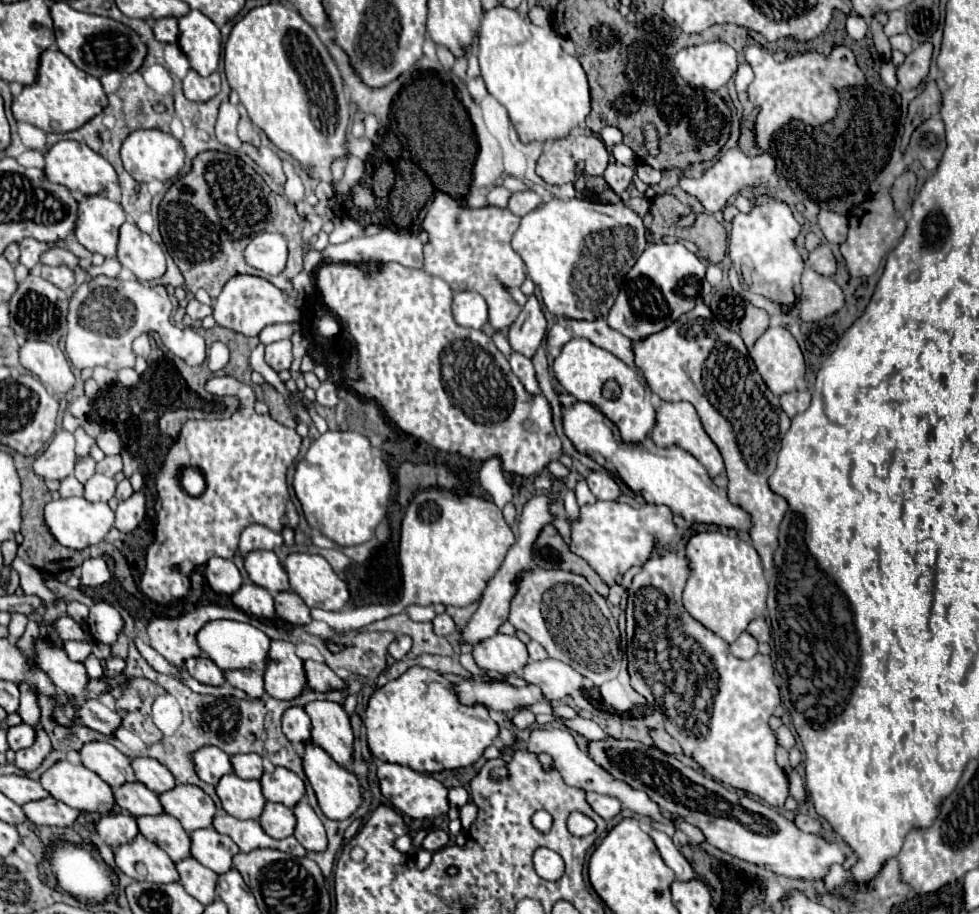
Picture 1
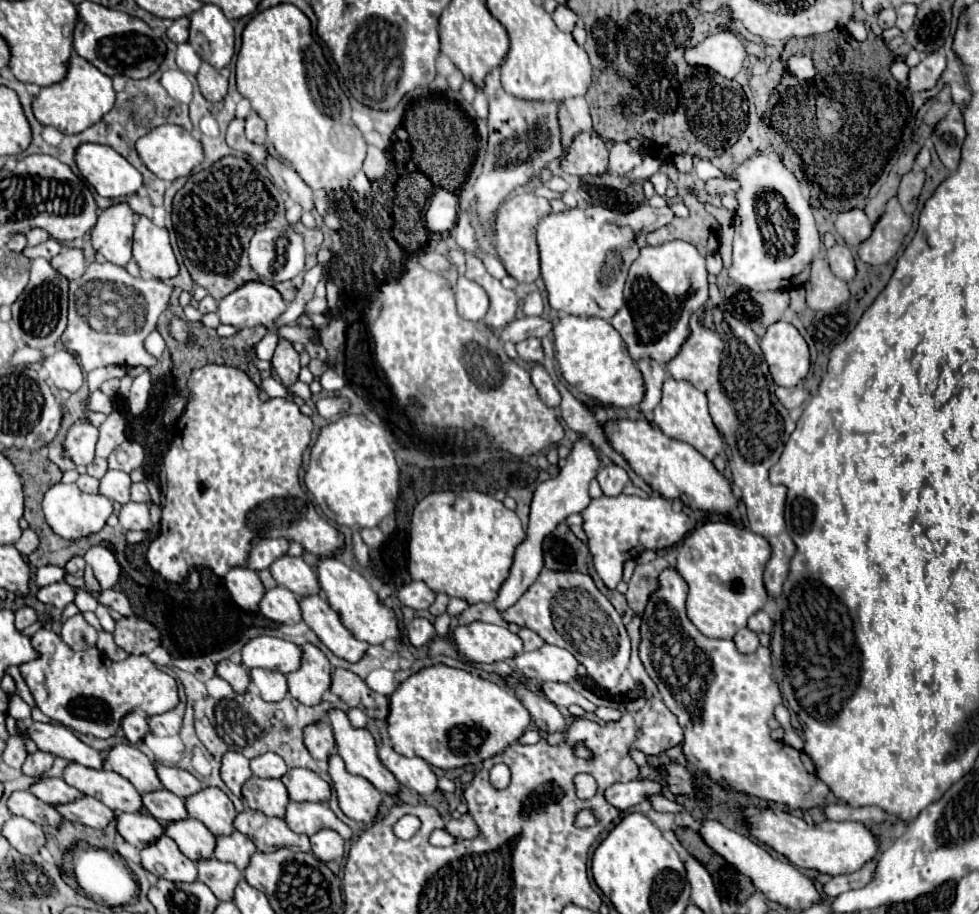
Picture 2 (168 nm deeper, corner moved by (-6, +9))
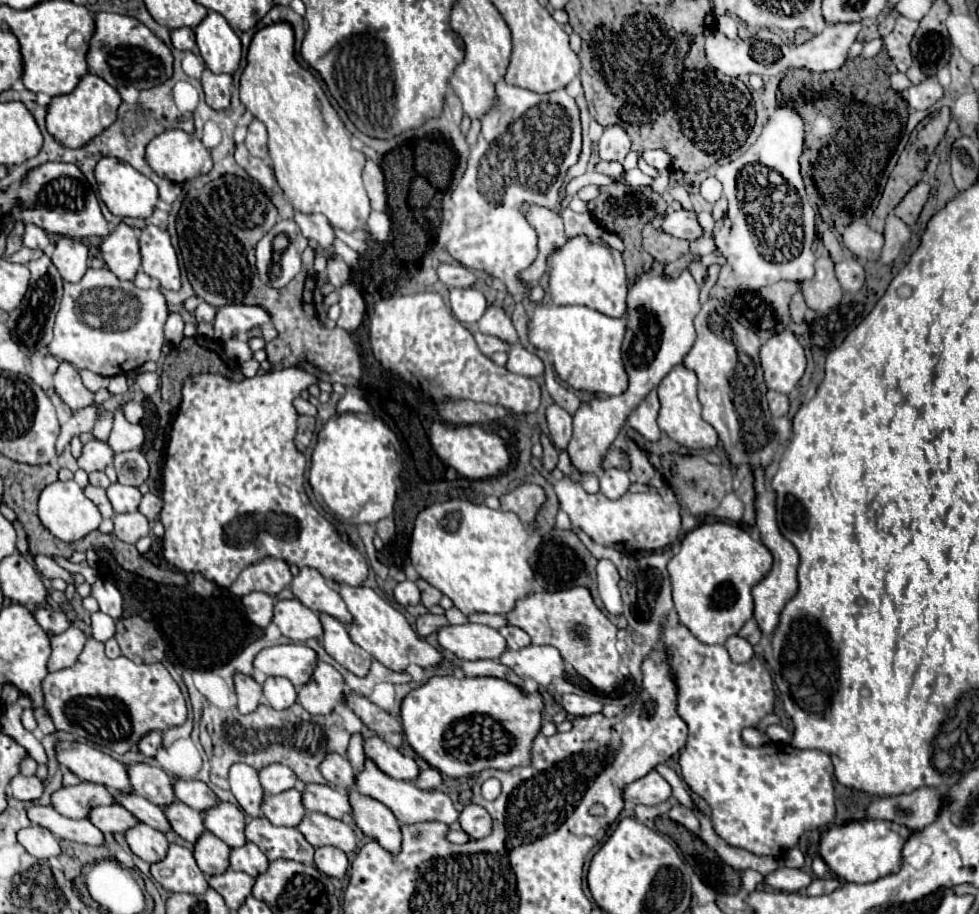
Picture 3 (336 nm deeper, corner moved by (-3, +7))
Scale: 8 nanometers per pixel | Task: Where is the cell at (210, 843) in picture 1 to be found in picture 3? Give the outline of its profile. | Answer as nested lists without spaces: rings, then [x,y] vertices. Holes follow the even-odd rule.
[[[253,843],[233,847],[229,853],[229,867],[235,871],[243,871],[251,877],[257,877],[259,873],[263,873],[267,869],[267,863],[269,863],[269,859]]]

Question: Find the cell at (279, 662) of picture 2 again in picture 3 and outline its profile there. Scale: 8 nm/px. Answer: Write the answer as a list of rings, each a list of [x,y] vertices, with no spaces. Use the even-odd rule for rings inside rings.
[[[287,643],[261,649],[253,659],[253,667],[265,675],[285,677],[299,689],[309,681],[315,661],[313,649],[301,643]]]

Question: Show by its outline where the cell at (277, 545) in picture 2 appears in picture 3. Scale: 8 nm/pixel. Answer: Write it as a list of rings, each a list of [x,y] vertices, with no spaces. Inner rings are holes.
[[[265,557],[259,563],[253,563],[245,567],[237,581],[231,585],[231,591],[235,595],[245,595],[251,591],[263,591],[275,597],[281,589],[289,587],[293,575],[289,571],[289,565],[277,557]]]

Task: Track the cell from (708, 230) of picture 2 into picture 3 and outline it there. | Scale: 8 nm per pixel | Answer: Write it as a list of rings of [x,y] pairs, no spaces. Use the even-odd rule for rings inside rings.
[[[653,227],[643,229],[643,249],[653,255],[655,261],[675,261],[681,257],[681,243],[669,233],[659,233]]]

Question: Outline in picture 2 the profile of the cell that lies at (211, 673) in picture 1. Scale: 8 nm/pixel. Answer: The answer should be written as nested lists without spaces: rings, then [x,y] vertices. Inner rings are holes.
[[[222,661],[218,667],[216,667],[216,673],[226,679],[236,693],[244,695],[248,691],[248,685],[250,685],[250,673],[242,667],[242,665],[236,665],[232,661]]]

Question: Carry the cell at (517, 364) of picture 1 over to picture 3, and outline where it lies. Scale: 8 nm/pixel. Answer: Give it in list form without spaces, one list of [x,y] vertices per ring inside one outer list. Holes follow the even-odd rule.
[[[551,403],[545,415],[547,415],[547,425],[555,447],[565,449],[571,439],[571,415],[565,409],[561,409],[557,403]]]

